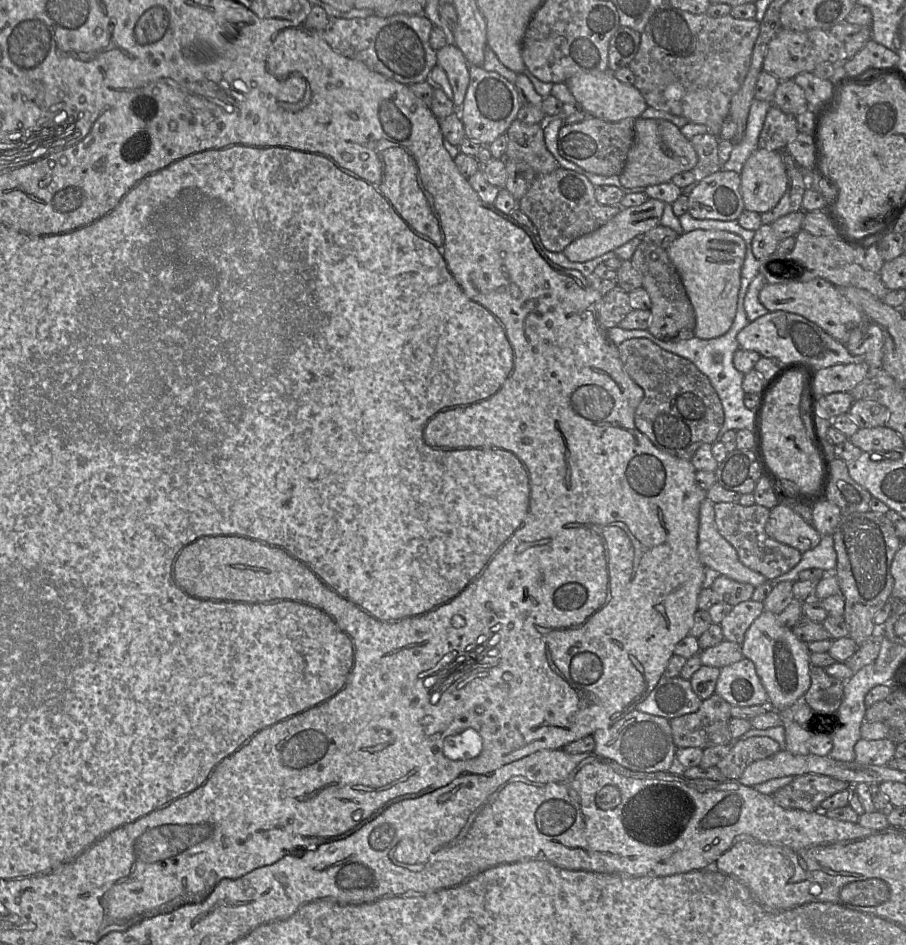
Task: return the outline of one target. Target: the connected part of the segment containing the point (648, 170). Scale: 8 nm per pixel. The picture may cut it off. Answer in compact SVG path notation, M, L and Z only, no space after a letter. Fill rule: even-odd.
M650 118L634 120L634 139L629 150L623 171L618 176L626 188L646 188L648 186L671 182L672 178L686 171L693 171L698 156L691 141L681 133L675 124Z

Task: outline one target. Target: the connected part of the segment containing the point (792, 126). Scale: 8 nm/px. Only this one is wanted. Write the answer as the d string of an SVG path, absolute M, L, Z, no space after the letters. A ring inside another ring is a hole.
M772 105L759 136L759 148L783 151L798 133L796 115L785 113Z

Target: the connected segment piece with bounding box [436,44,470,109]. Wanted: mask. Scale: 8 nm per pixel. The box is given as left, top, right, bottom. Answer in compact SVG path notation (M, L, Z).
M446 44L436 51L437 65L446 73L452 89L452 101L460 109L469 84L469 67L462 51L454 44Z

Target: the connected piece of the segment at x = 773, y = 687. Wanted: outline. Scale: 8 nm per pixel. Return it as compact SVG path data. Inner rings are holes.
M763 611L751 624L741 644L745 658L751 660L768 694L768 707L776 711L786 710L803 699L811 684L810 651L791 629L777 622L777 615Z

